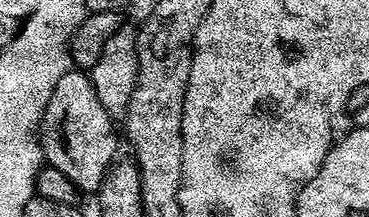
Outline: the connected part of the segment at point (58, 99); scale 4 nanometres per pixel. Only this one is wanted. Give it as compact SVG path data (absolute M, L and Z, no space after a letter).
M71 69L56 81L40 124L40 142L47 164L50 163L70 183L82 191L97 192L102 185L111 163L115 160L114 150L118 139L114 136L115 120L100 105L96 89L89 74L82 69Z

